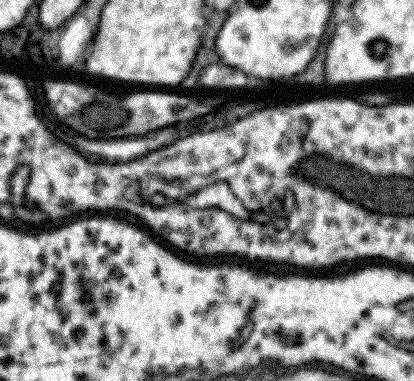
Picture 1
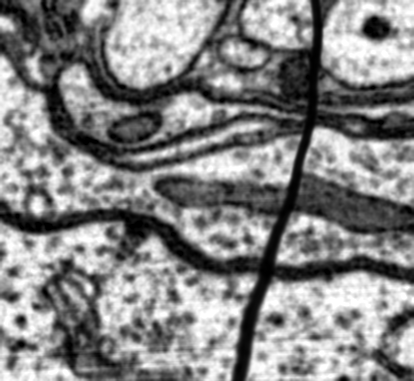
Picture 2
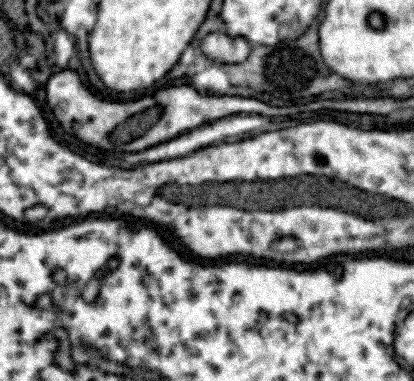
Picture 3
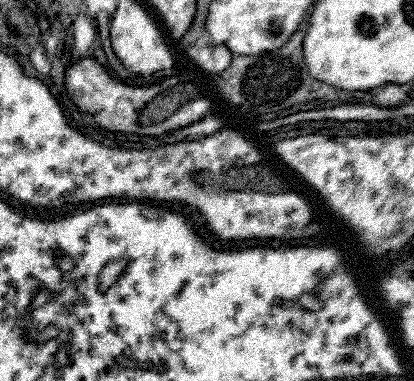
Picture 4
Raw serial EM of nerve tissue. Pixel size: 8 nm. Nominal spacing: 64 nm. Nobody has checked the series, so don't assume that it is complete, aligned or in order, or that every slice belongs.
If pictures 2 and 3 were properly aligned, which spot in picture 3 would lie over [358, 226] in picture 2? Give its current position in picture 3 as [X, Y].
[370, 221]

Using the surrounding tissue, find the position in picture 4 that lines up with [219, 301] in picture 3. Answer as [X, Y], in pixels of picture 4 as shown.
[231, 293]

